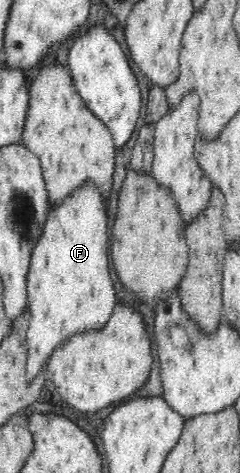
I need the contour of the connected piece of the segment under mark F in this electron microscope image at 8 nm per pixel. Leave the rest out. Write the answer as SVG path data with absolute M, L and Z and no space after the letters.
M83 182L77 190L73 190L61 204L57 206L50 206L49 212L47 212L47 222L43 226L43 234L37 238L37 244L33 246L33 252L31 252L31 262L29 262L29 272L27 272L27 293L29 304L29 329L26 332L26 346L27 346L27 364L26 364L26 378L28 382L31 382L37 374L41 373L41 368L45 368L48 365L49 359L53 355L53 352L66 344L67 340L77 334L77 332L85 331L101 331L112 318L113 310L117 304L117 298L115 294L115 288L113 288L113 280L111 279L111 272L109 272L109 254L107 254L107 248L110 246L109 236L107 236L107 210L105 209L106 203L102 197L101 191L90 182Z

